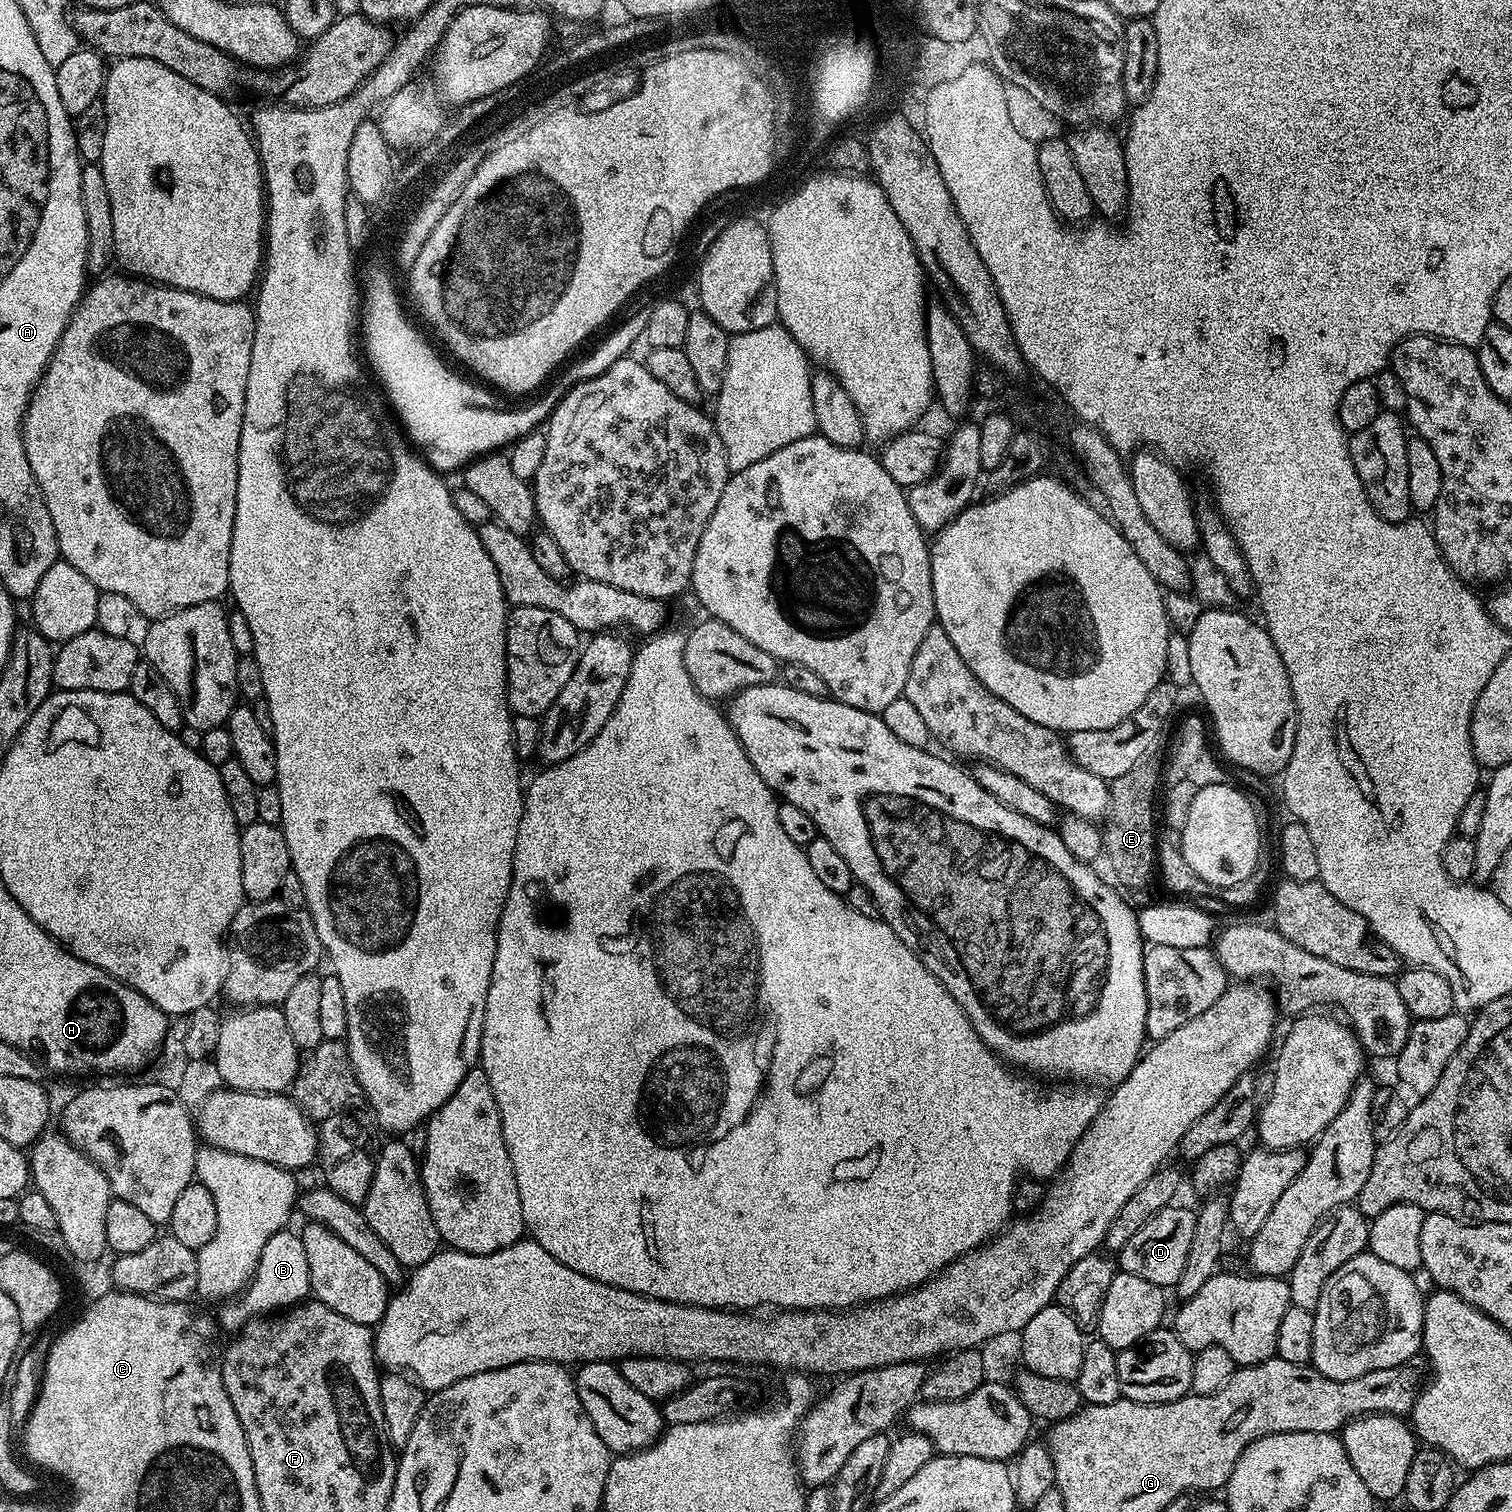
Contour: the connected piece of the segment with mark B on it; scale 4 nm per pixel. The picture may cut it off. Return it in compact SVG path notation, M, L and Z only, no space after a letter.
M292 1230L274 1234L270 1242L262 1246L262 1258L258 1258L256 1273L242 1295L219 1305L219 1327L239 1330L253 1318L279 1313L309 1299L311 1290L310 1266L306 1266L306 1250L302 1247L302 1238Z

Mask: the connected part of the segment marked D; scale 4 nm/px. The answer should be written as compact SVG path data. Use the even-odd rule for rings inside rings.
M1169 1206L1153 1214L1146 1226L1142 1226L1142 1230L1138 1230L1138 1234L1134 1234L1134 1238L1130 1238L1126 1246L1122 1246L1118 1254L1119 1271L1146 1278L1146 1282L1154 1282L1165 1290L1171 1289L1178 1278L1182 1278L1186 1254L1190 1254L1190 1241L1194 1239L1196 1212L1193 1209L1176 1207Z

